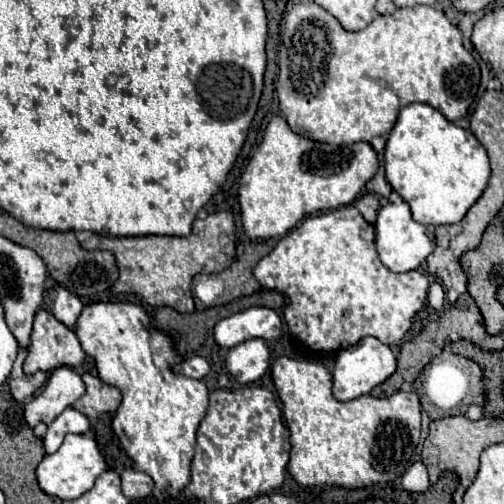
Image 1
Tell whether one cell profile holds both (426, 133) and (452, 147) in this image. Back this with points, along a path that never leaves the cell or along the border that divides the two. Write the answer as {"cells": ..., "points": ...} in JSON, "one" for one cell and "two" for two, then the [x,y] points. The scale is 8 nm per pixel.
{"cells":"one","points":[[439,140]]}

